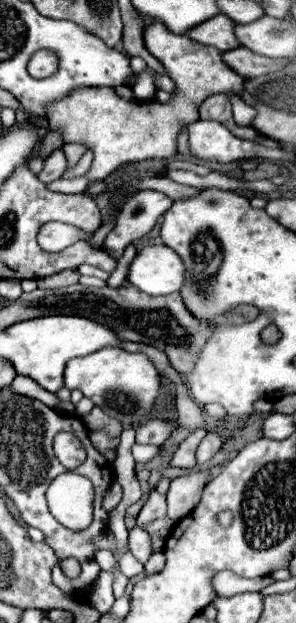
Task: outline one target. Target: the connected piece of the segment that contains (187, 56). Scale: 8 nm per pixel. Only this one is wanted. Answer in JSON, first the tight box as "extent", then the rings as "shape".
{"extent":[46,22,245,194],"shape":[[[158,22],[146,24],[144,46],[154,58],[162,62],[162,66],[166,68],[166,74],[176,84],[176,92],[166,103],[160,103],[157,100],[130,102],[120,98],[112,88],[98,86],[98,88],[76,88],[76,92],[72,92],[70,96],[64,96],[52,102],[46,108],[50,130],[62,130],[64,142],[78,142],[88,146],[94,152],[94,160],[90,170],[84,176],[64,180],[64,182],[54,180],[46,184],[50,192],[80,194],[86,190],[88,182],[104,180],[122,164],[152,160],[152,158],[160,158],[160,160],[174,158],[178,154],[176,140],[182,126],[198,120],[200,116],[198,108],[208,96],[214,96],[220,92],[234,92],[234,94],[242,92],[245,78],[236,76],[236,72],[232,72],[220,60],[220,52],[212,46],[204,46],[186,36],[168,32],[168,28],[164,28],[164,24],[158,24]]]}

